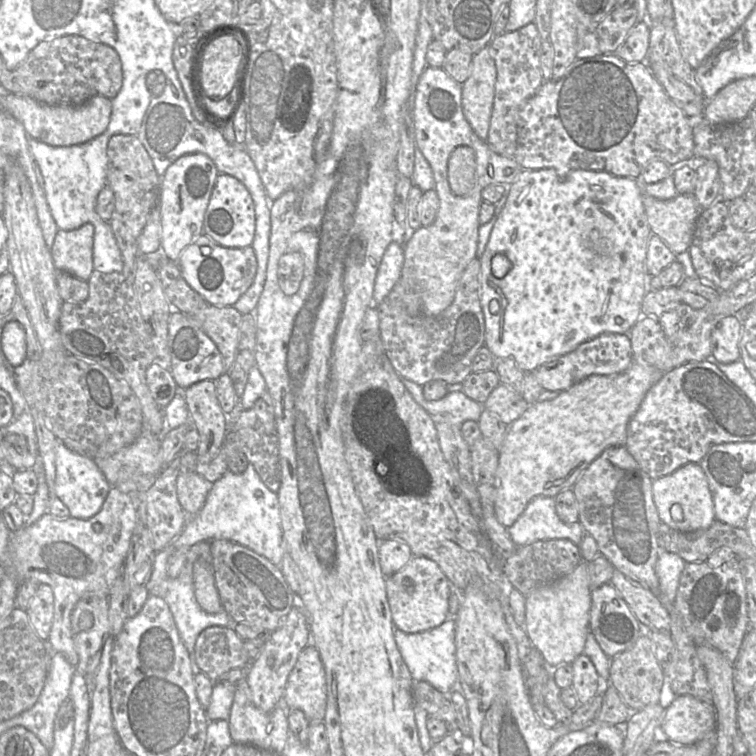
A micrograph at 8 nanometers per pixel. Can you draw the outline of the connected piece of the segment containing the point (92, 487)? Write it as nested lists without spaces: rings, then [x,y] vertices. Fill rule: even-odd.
[[[58,441],[55,448],[55,464],[54,492],[68,508],[70,517],[89,519],[96,515],[101,510],[112,486],[94,460],[71,451],[63,442]]]

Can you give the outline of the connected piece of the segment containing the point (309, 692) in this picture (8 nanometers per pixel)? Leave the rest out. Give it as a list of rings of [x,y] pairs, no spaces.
[[[308,645],[300,652],[288,676],[281,704],[287,709],[300,709],[310,722],[324,722],[327,707],[326,674],[314,645]]]

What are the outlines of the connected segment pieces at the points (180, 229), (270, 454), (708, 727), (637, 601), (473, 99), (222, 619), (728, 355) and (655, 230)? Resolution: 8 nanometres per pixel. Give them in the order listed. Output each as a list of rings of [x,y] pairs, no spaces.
[[[191,153],[178,158],[161,177],[158,200],[161,251],[170,261],[177,262],[182,251],[203,233],[204,214],[218,174],[207,155]]]
[[[267,390],[249,409],[242,409],[238,401],[227,415],[226,434],[218,455],[209,463],[198,462],[195,472],[211,483],[216,482],[229,470],[227,457],[235,450],[241,451],[246,456],[266,487],[277,494],[280,488],[279,446],[274,403]]]
[[[692,695],[676,696],[665,708],[661,728],[668,741],[693,745],[716,731],[716,713],[711,702]]]
[[[616,569],[610,584],[627,603],[640,626],[653,632],[670,631],[670,612],[661,602],[659,596],[651,592],[648,587]]]
[[[490,44],[477,52],[472,59],[471,73],[462,84],[462,109],[465,118],[477,136],[486,141],[495,97],[497,70],[490,55]]]
[[[202,541],[194,544],[186,553],[186,560],[177,578],[166,578],[158,587],[158,596],[164,599],[169,606],[176,624],[179,636],[186,647],[188,653],[193,657],[196,640],[199,634],[208,627],[222,626],[234,628],[234,622],[228,613],[222,609],[216,614],[209,614],[201,609],[196,601],[193,585],[193,565],[199,558],[205,558],[211,561],[210,558],[210,541]]]
[[[737,316],[720,318],[711,334],[712,358],[720,363],[731,363],[740,359],[742,321]]]
[[[643,194],[643,205],[652,235],[658,236],[675,255],[688,251],[702,210],[694,195],[659,200]]]

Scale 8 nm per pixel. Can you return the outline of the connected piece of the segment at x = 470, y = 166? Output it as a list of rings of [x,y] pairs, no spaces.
[[[458,146],[450,155],[448,180],[457,196],[468,194],[476,183],[475,152],[469,146]]]

